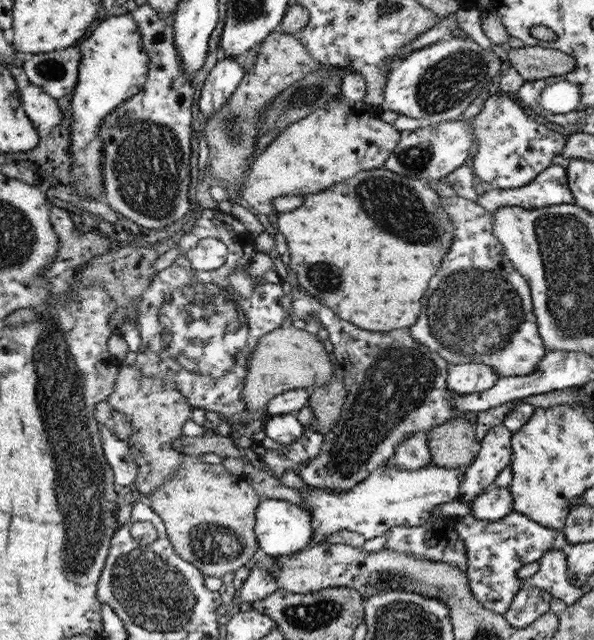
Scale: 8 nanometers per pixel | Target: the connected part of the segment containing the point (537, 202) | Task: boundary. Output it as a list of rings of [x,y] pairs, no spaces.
[[[551,164],[533,182],[523,187],[501,189],[492,187],[478,195],[478,204],[492,214],[500,207],[525,207],[541,209],[573,203],[574,197],[568,186],[566,167]]]

